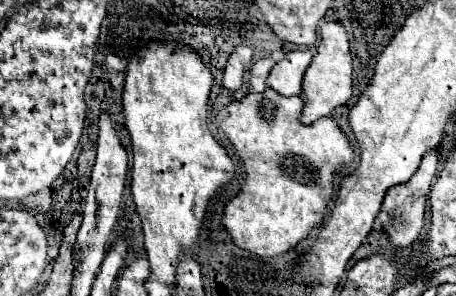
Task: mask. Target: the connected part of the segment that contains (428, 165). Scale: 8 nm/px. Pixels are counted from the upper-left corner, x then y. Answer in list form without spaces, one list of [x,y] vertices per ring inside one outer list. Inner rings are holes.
[[[431,150],[423,156],[417,172],[413,174],[411,180],[403,182],[403,184],[397,184],[393,188],[387,190],[385,194],[385,200],[383,200],[383,206],[381,206],[381,212],[379,212],[379,226],[389,234],[389,240],[395,248],[405,248],[405,246],[411,246],[421,230],[423,230],[423,214],[425,214],[425,204],[427,204],[427,194],[431,192],[431,184],[433,184],[433,178],[435,178],[435,172],[437,172],[437,160],[439,160],[439,150]]]

